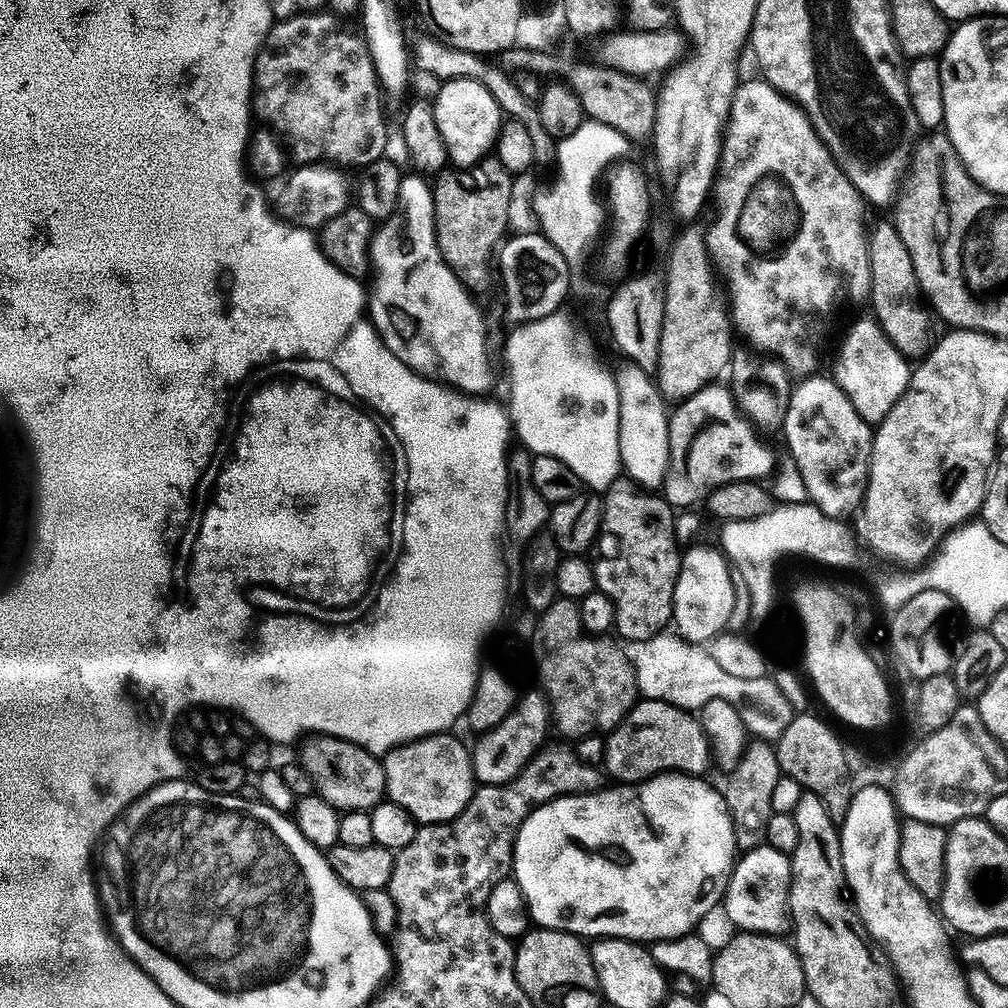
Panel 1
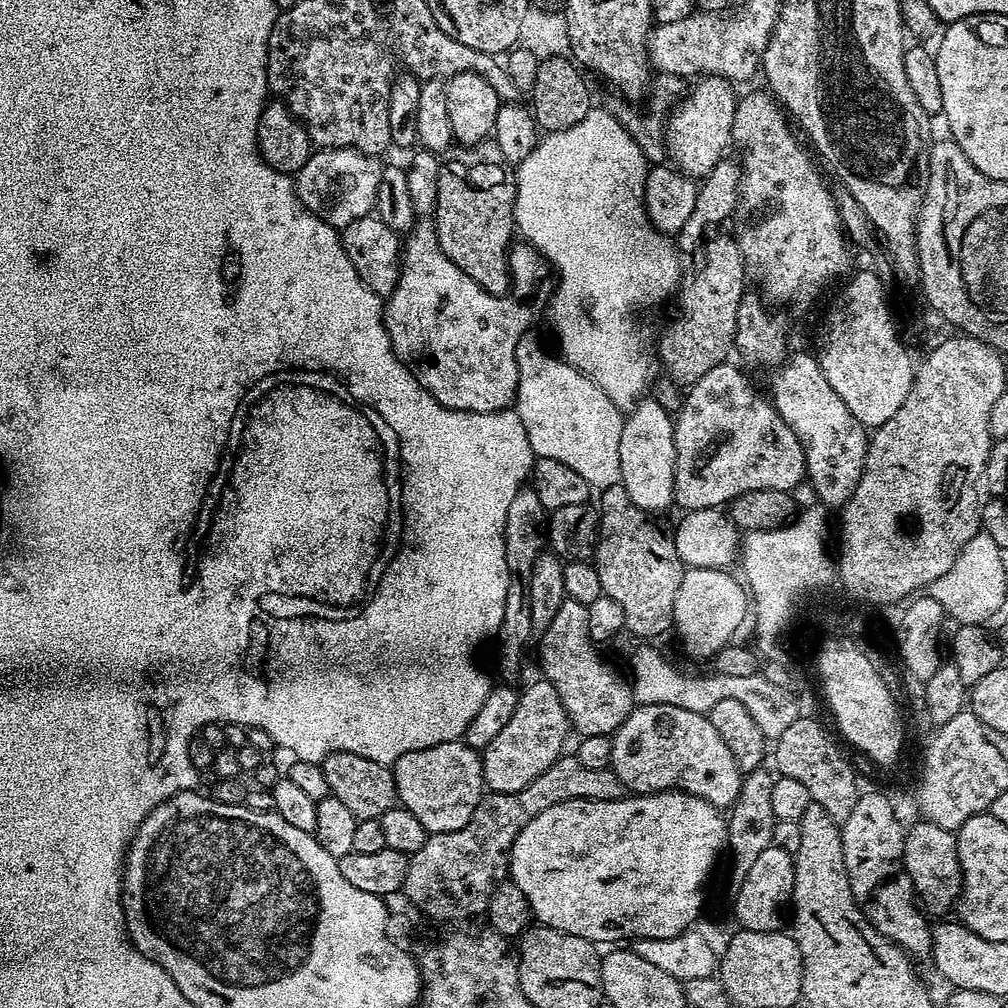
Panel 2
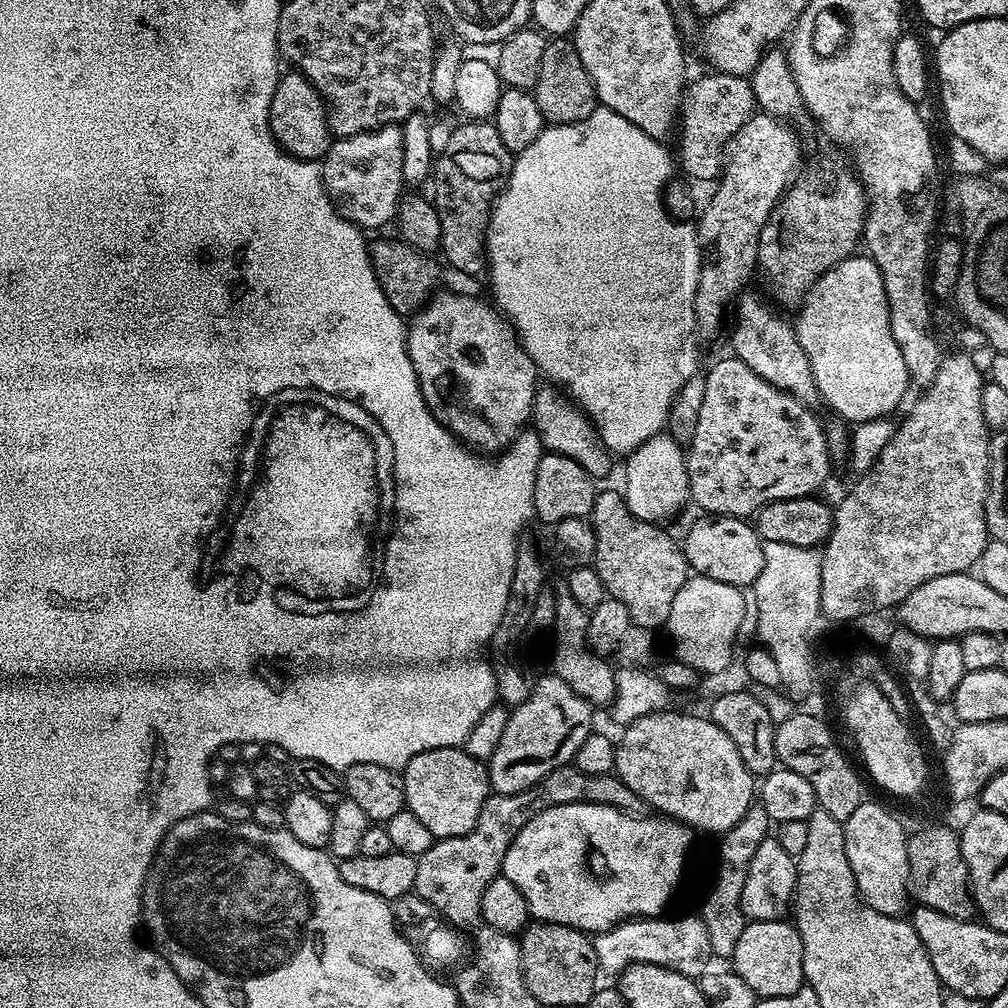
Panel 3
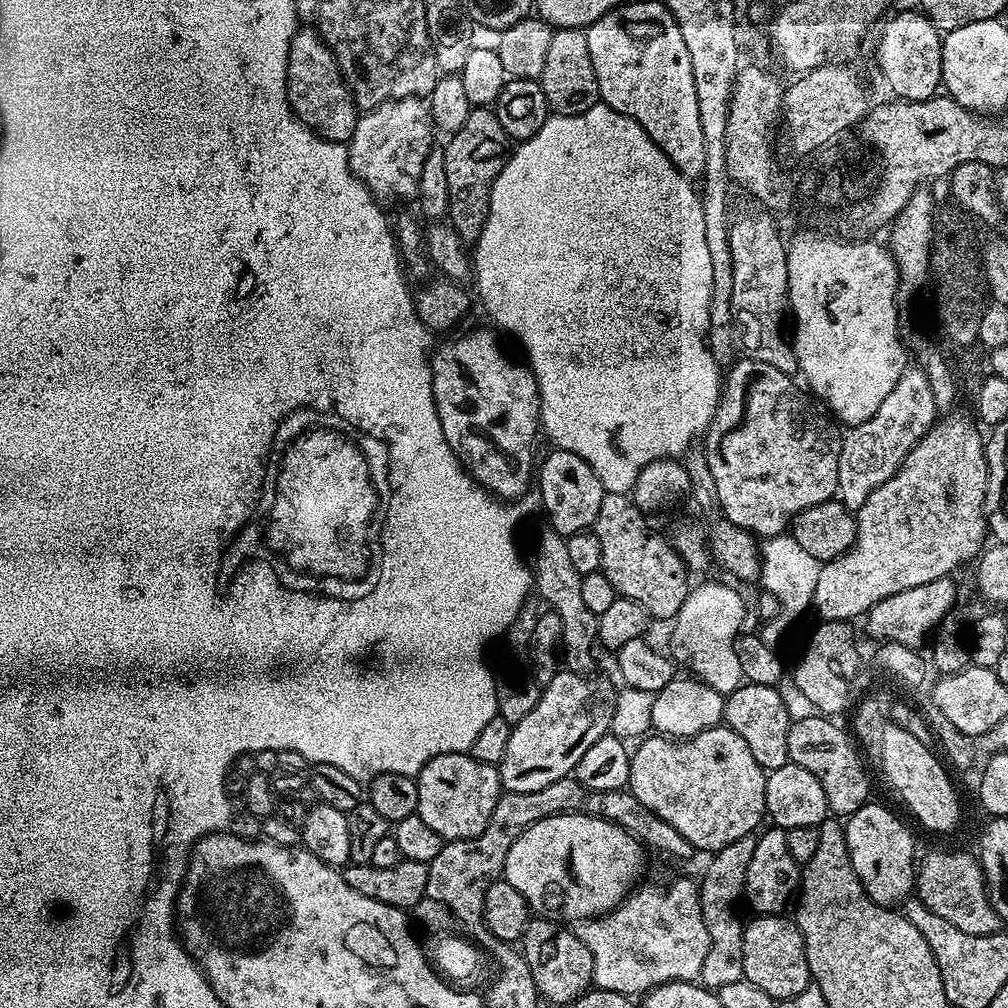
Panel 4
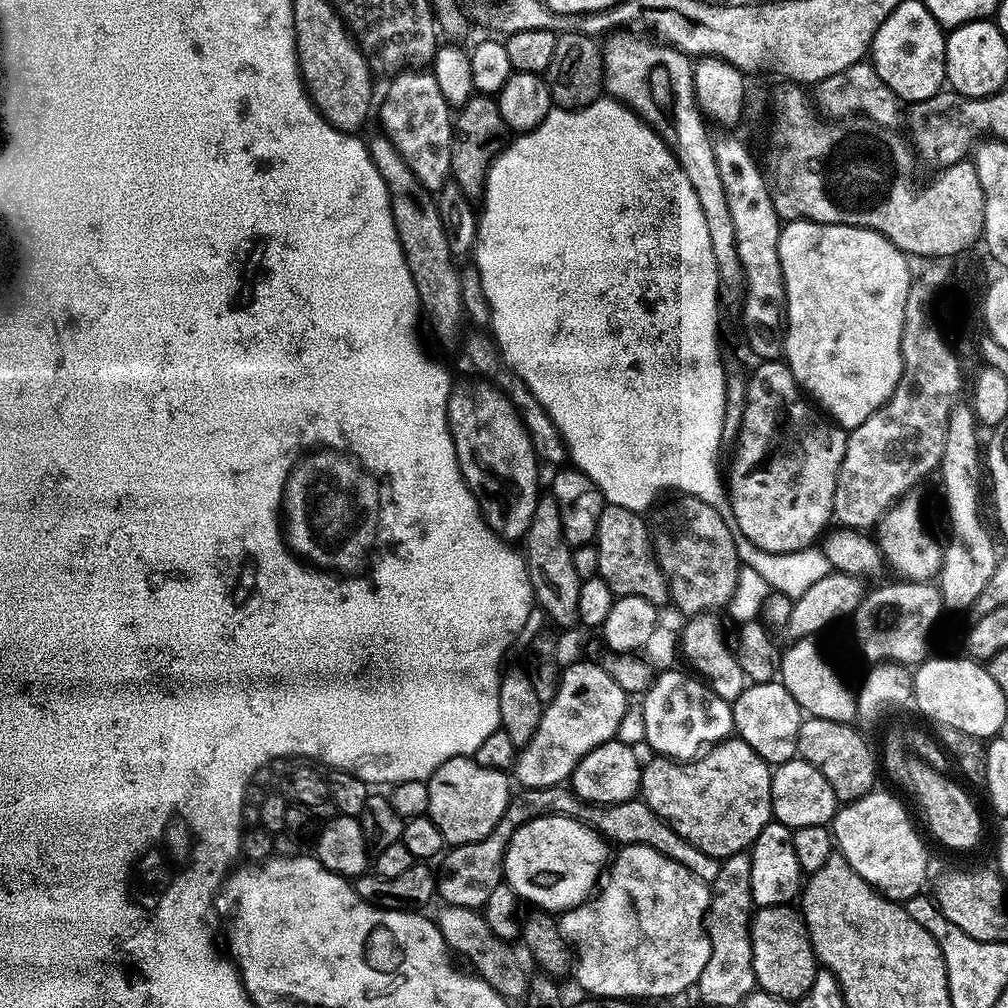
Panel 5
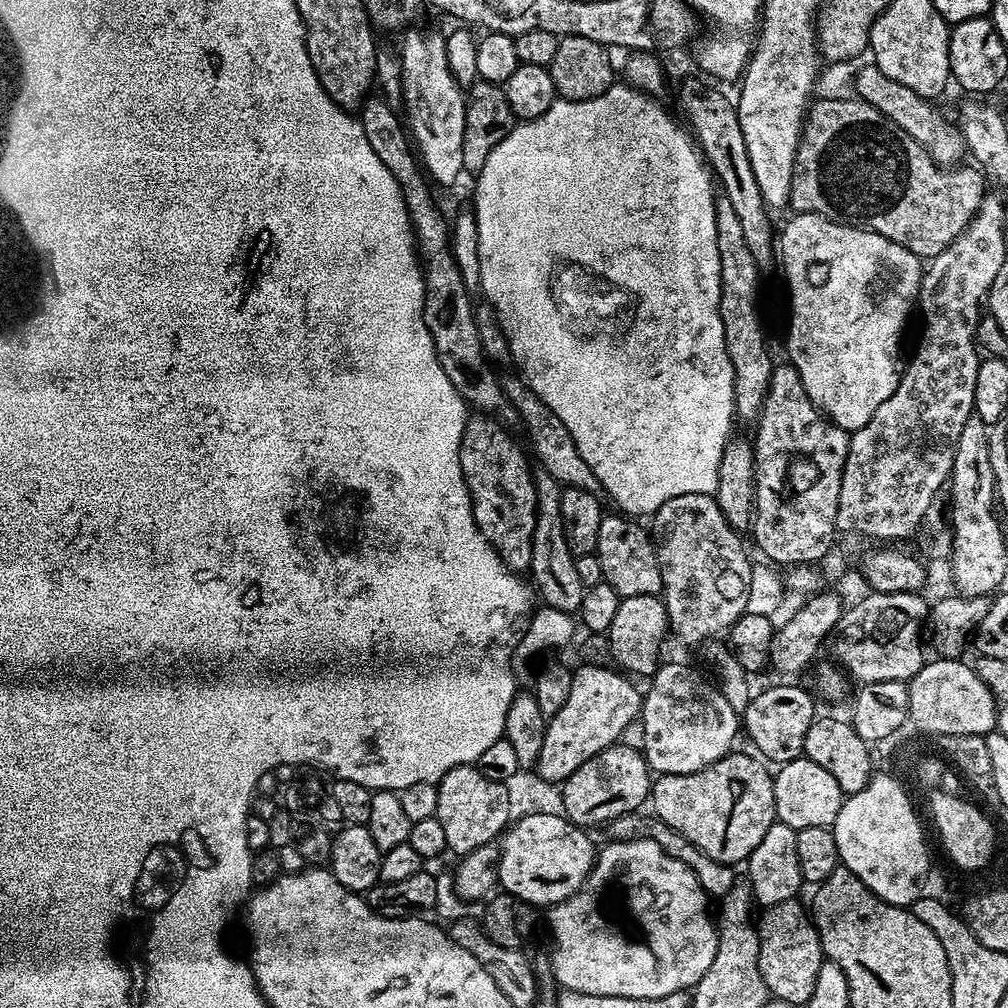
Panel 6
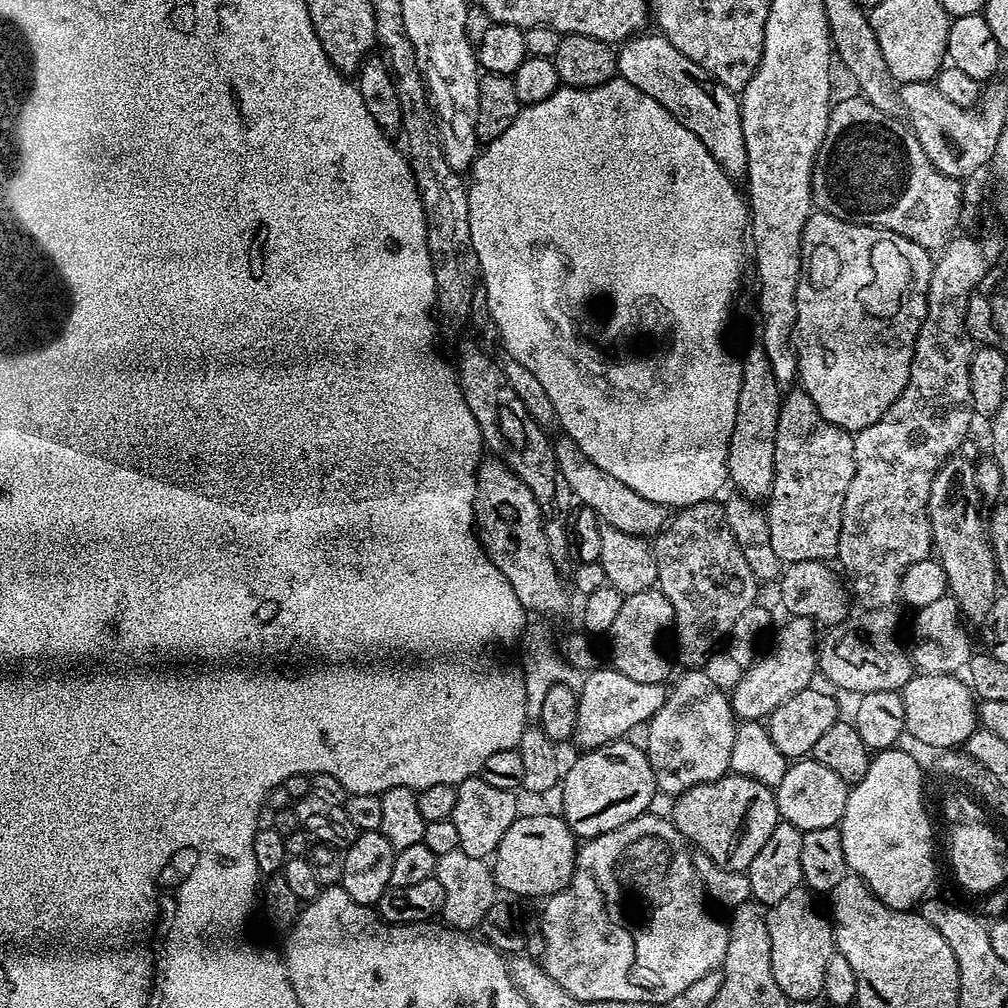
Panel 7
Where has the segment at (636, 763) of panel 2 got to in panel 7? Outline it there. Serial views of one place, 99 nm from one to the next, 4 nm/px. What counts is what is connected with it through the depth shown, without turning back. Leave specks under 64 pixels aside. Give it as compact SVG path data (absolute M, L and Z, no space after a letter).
M727 774L677 795L674 802L670 819L689 845L735 872L747 870L766 838L774 834L774 826L781 823L773 789L752 777Z

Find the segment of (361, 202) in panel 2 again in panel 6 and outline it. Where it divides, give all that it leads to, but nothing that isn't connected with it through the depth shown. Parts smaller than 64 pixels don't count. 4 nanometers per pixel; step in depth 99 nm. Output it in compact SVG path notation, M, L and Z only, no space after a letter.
M416 31L403 33L404 48L399 49L404 87L402 112L423 171L435 183L437 180L440 184L452 184L459 176L465 175L462 138L466 130L466 92L456 83L454 74L450 74L450 66L446 62L445 37L436 32Z

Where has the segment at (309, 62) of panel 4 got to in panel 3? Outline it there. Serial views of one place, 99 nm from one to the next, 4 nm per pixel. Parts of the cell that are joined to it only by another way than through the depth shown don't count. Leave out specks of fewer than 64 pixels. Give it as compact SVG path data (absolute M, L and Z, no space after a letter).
M288 70L281 75L270 102L268 124L284 151L313 162L328 153L334 139L328 125L328 109L324 107L320 92L299 70Z

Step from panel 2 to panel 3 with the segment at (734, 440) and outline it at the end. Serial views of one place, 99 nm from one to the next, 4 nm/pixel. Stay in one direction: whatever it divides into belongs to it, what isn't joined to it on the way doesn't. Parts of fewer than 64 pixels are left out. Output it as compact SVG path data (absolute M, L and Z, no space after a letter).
M729 358L729 360L720 360L712 369L708 372L708 377L704 380L704 397L700 400L700 409L696 412L696 425L692 428L692 441L686 444L686 455L689 474L689 497L691 503L696 503L698 509L703 510L705 513L712 513L714 515L730 515L743 518L755 517L755 510L748 510L752 504L742 504L740 502L740 494L742 492L728 492L726 490L726 482L724 478L728 474L720 472L718 468L718 462L720 462L720 450L724 448L726 450L726 442L732 440L732 430L734 428L734 422L738 424L740 420L740 396L742 400L746 398L744 394L750 394L748 390L756 390L756 398L776 398L776 404L780 402L780 408L784 408L784 426L788 426L788 436L792 440L792 456L786 460L784 458L784 472L776 472L776 484L772 484L768 488L768 496L760 496L760 498L770 498L770 502L778 502L779 500L785 500L786 498L802 498L803 496L811 496L819 493L819 488L823 486L828 480L828 471L834 467L834 461L832 454L828 450L828 433L825 425L820 425L818 417L812 413L813 409L804 401L799 400L796 396L791 396L789 392L784 392L778 386L774 386L754 372L750 370L750 366L746 366L746 362L735 358Z

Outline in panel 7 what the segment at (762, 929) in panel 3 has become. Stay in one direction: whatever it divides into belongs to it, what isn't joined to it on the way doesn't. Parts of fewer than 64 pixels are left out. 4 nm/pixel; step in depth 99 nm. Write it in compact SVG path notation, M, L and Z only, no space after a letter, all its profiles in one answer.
M801 886L790 890L782 902L771 905L767 909L764 921L770 930L770 966L774 974L774 982L782 989L782 994L788 996L789 1001L812 1000L819 997L824 990L826 982L826 961L834 950L834 933L829 917L824 916L816 909L813 893L809 889Z

